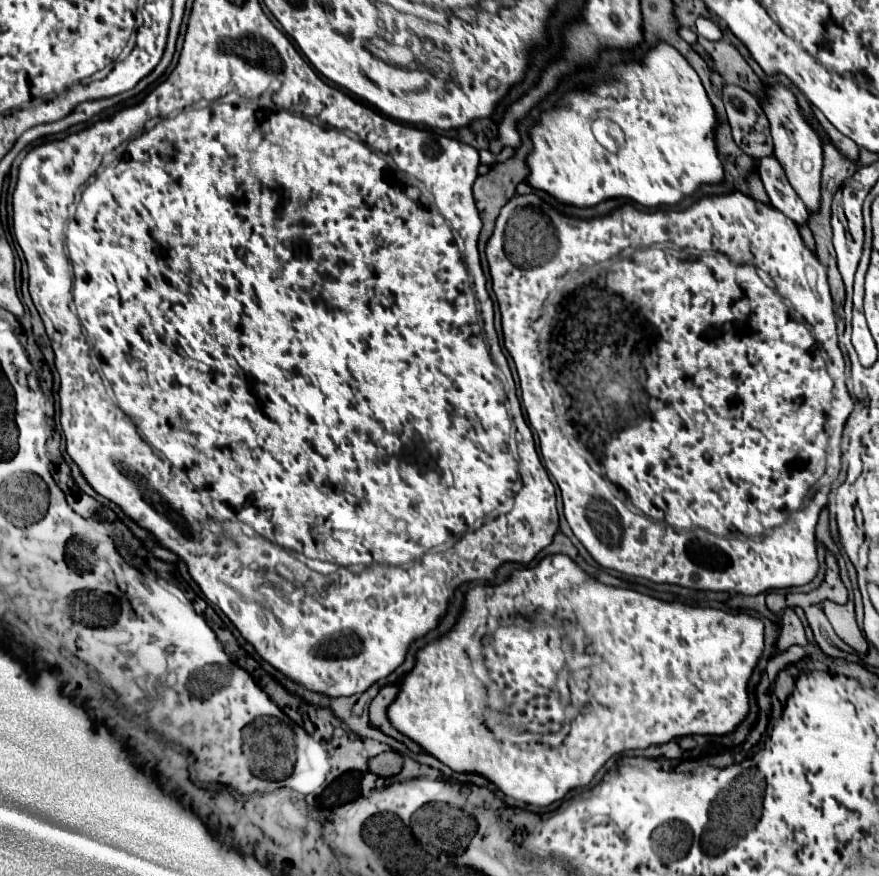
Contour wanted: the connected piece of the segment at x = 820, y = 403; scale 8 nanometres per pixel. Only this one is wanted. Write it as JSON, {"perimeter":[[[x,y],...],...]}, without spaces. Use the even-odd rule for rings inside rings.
{"perimeter":[[[741,192],[709,196],[687,210],[671,210],[671,214],[645,214],[627,204],[617,208],[611,216],[597,220],[561,216],[535,194],[525,194],[511,198],[507,206],[503,206],[485,252],[493,278],[493,292],[501,308],[505,348],[517,366],[521,400],[529,426],[539,436],[543,466],[561,490],[565,518],[587,552],[603,568],[695,590],[729,590],[753,596],[771,588],[807,584],[819,568],[815,554],[815,524],[842,468],[842,432],[853,410],[853,400],[845,386],[845,360],[835,344],[835,312],[827,272],[817,256],[803,246],[797,224],[773,206],[767,208]],[[745,266],[767,272],[775,288],[765,286],[757,274],[755,286],[743,284],[747,282],[747,270],[751,270]],[[695,528],[703,528],[717,538],[695,538]]]}

